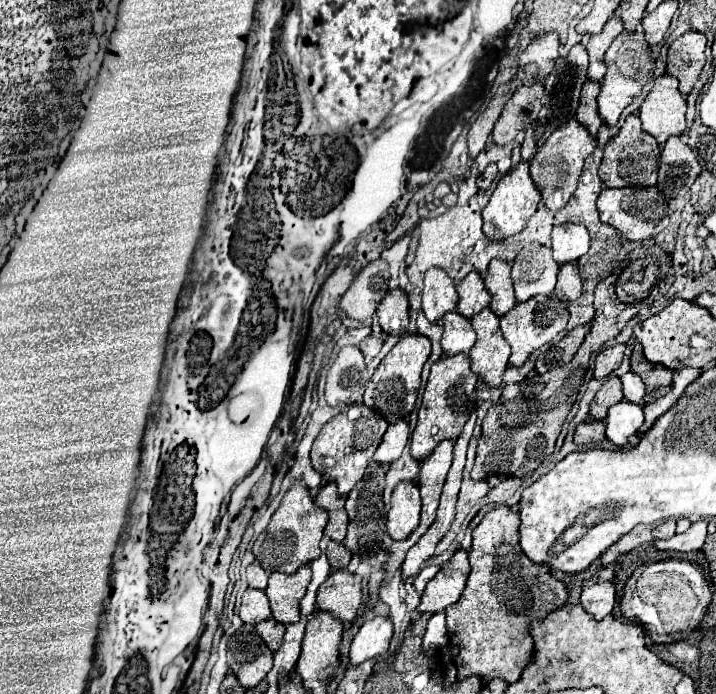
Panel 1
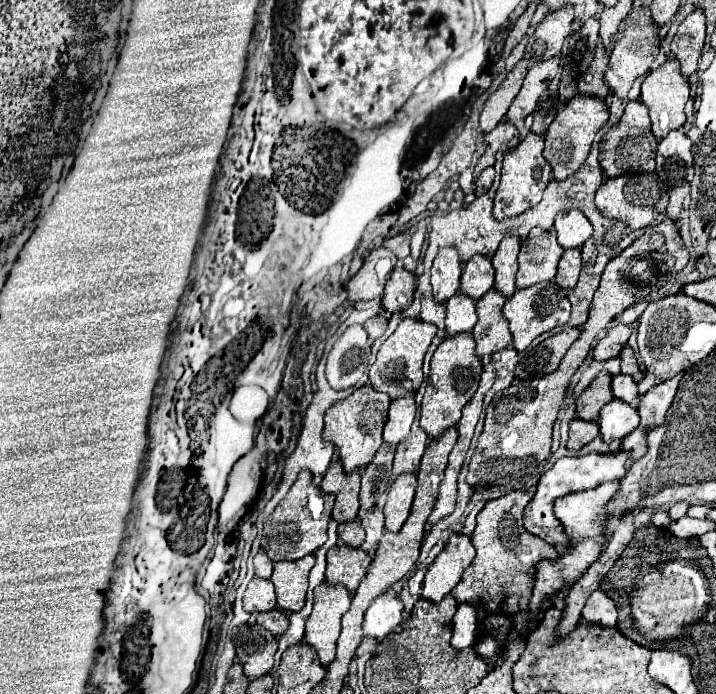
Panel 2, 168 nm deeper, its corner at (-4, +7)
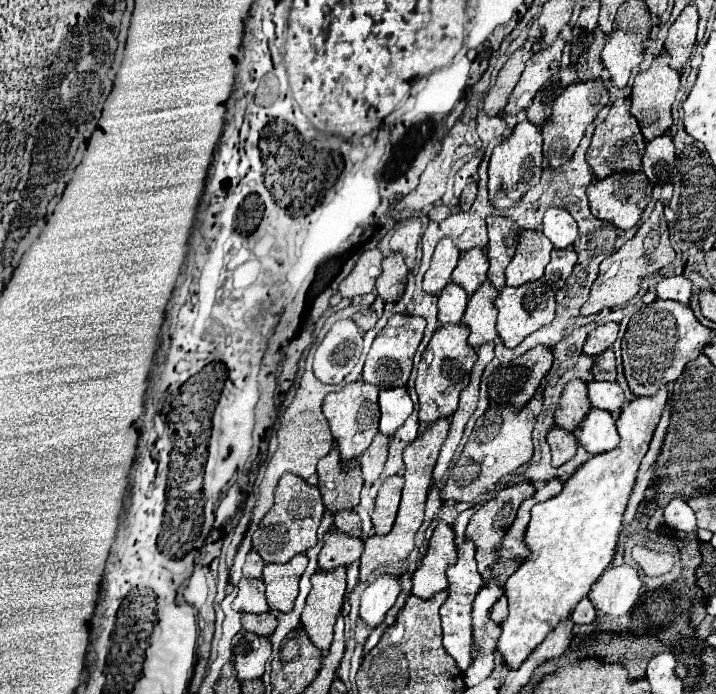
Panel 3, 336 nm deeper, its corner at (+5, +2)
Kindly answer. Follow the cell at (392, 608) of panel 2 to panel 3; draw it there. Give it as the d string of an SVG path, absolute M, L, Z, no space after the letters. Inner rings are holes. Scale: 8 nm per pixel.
M381 574L361 594L361 618L371 626L379 626L385 620L387 610L397 602L401 592L401 580L391 574Z

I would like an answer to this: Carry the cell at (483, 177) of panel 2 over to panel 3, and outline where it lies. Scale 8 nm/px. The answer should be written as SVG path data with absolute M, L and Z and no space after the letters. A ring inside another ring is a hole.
M475 182L469 184L469 186L463 190L463 194L461 194L461 198L459 198L459 208L461 208L463 212L471 208L471 204L473 204L473 200L475 200L475 194L477 194L477 184L475 184Z

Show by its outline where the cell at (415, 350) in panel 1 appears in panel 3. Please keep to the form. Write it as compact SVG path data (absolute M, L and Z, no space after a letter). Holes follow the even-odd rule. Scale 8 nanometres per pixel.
M393 314L371 344L371 350L363 366L363 380L379 386L381 390L405 386L413 368L413 356L423 338L423 330L425 330L425 318L411 314Z

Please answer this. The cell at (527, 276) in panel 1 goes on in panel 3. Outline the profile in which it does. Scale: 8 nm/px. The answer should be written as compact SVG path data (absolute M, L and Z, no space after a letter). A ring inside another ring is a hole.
M521 230L513 260L505 268L507 286L521 286L539 280L549 262L553 244L539 230Z

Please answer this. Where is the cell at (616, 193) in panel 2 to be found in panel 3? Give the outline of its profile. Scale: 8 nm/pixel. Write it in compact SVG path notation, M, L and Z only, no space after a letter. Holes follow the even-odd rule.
M641 170L639 172L617 172L603 180L593 180L587 186L591 214L599 220L613 222L617 228L623 228L623 230L629 230L639 222L641 212L651 200L651 192L653 192L653 186L647 182L647 176Z

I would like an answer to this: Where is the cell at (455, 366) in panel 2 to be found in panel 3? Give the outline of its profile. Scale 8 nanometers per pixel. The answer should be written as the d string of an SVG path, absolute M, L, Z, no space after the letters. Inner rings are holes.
M443 324L435 330L429 346L425 348L419 368L415 390L419 396L419 422L433 424L439 418L449 418L457 410L459 394L469 382L471 368L477 360L477 352L467 344L469 330L463 324Z

